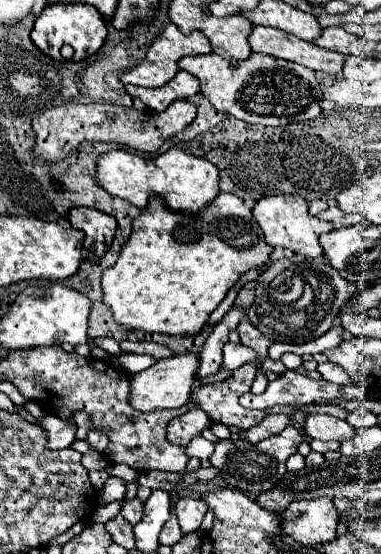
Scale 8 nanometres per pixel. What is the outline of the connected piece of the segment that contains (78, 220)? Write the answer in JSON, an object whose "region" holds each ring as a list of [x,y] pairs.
{"region":[[[78,206],[70,210],[68,220],[74,228],[84,232],[86,250],[90,250],[94,256],[106,254],[106,250],[110,248],[114,240],[114,232],[116,232],[116,220],[110,214],[104,214],[94,208]]]}

